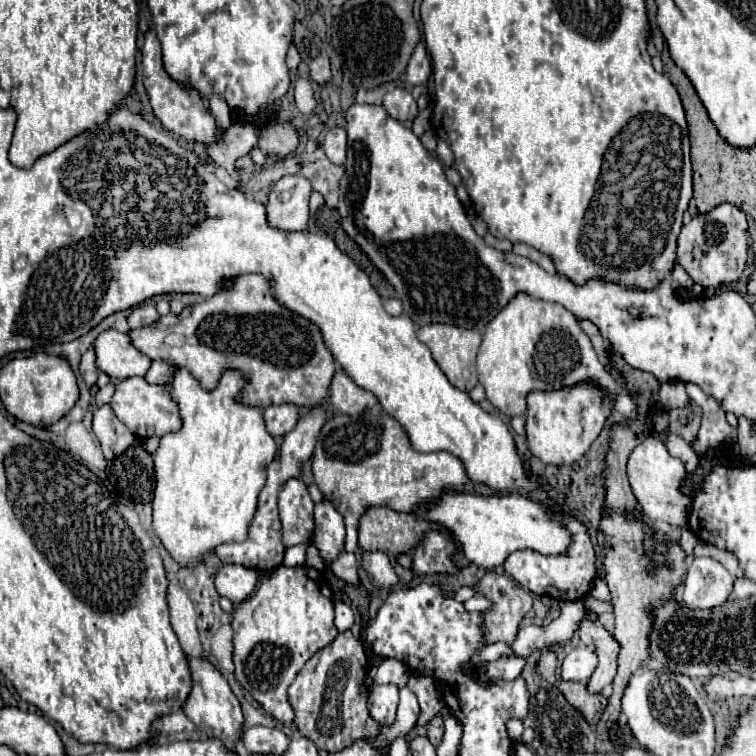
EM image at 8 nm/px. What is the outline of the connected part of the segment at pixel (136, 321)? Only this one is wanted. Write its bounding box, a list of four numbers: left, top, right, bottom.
[128,303,160,329]

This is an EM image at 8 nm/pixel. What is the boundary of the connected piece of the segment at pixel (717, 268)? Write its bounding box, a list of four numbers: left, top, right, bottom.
[676,203,748,287]

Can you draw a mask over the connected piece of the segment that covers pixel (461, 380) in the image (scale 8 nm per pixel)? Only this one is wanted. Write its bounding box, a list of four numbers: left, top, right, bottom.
[418,323,480,391]

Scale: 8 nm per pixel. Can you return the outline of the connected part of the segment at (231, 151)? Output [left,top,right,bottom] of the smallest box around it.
[208,123,260,183]

